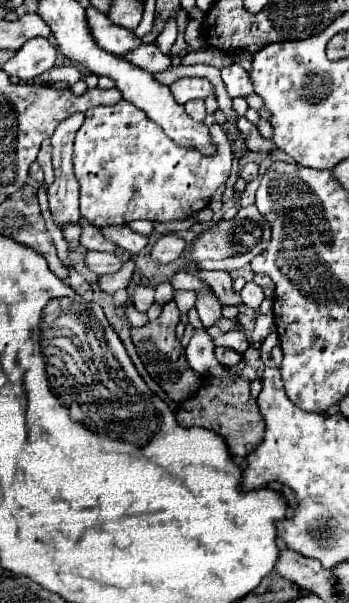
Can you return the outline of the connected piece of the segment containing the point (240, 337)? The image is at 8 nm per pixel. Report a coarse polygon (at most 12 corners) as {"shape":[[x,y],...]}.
{"shape":[[239,322],[229,332],[217,336],[215,346],[231,348],[239,354],[249,348]]}

